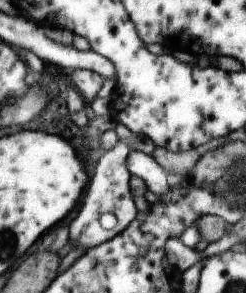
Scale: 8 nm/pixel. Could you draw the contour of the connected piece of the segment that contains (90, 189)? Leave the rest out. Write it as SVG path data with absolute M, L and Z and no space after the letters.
M132 134L128 141L117 141L112 149L102 151L101 156L94 164L94 173L92 173L92 177L89 178L83 191L78 213L70 221L70 227L68 227L68 242L71 242L71 249L87 250L112 239L130 225L132 219L136 217L137 211L134 208L129 187L130 173L125 165L126 155L132 150L140 150L148 154L154 148L155 145L149 139Z

